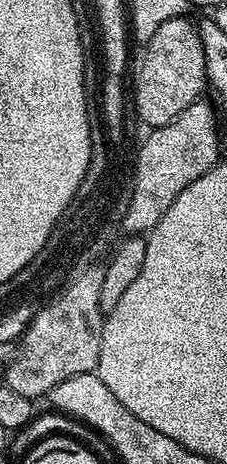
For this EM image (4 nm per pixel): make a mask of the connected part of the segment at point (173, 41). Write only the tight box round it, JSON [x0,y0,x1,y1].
[136,18,208,128]

